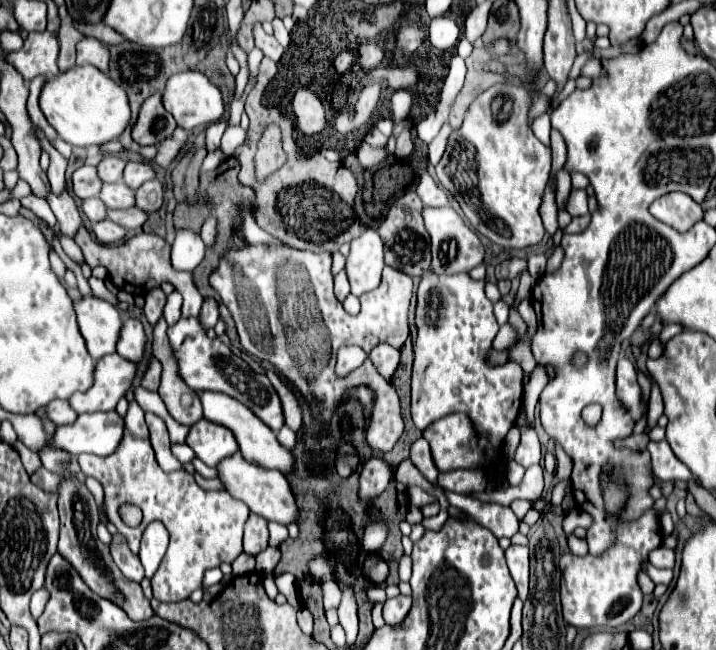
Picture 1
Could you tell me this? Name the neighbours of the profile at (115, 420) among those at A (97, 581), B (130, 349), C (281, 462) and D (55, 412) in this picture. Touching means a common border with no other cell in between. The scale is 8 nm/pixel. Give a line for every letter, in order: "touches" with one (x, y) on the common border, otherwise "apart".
A: touches (63, 449)
B: apart
C: apart
D: touches (69, 422)

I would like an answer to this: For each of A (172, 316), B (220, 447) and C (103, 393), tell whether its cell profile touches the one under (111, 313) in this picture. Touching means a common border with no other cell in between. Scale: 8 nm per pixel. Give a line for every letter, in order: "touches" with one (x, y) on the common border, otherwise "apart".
A: apart
B: apart
C: touches (106, 355)

